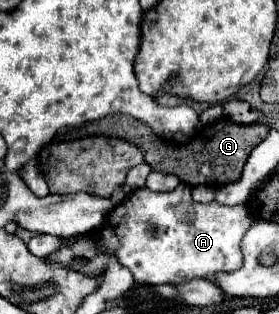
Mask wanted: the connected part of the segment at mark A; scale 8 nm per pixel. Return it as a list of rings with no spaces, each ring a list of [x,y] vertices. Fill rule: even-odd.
[[[180,183],[174,191],[154,192],[150,189],[136,189],[128,199],[124,199],[120,205],[114,207],[106,223],[98,229],[98,239],[102,241],[102,253],[96,249],[88,249],[88,241],[78,241],[72,247],[64,247],[52,255],[48,255],[50,261],[58,261],[64,265],[70,265],[76,257],[86,259],[86,267],[80,267],[86,275],[103,276],[108,266],[109,255],[116,255],[118,261],[128,267],[138,283],[144,285],[162,285],[162,283],[184,283],[194,277],[210,277],[218,271],[234,271],[242,265],[242,255],[240,255],[240,241],[242,235],[246,233],[246,227],[250,227],[250,211],[246,205],[218,205],[218,203],[196,203],[190,197],[190,185]],[[148,225],[156,225],[158,233],[152,235],[148,231]]]

